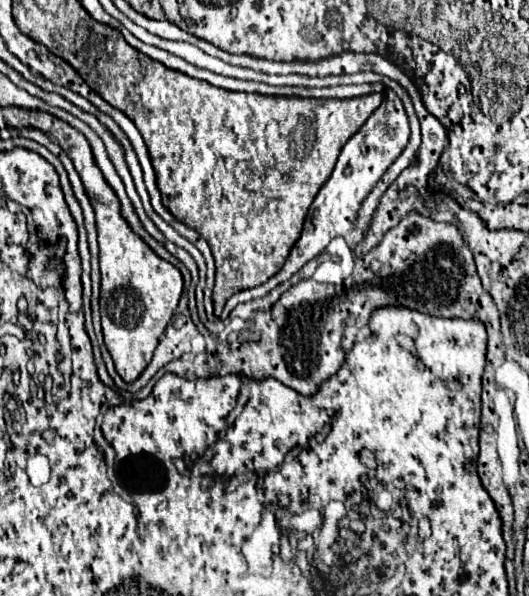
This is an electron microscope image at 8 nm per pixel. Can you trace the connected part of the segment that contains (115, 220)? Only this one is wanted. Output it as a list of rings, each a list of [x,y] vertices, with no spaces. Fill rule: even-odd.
[[[28,111],[28,127],[50,133],[58,145],[72,159],[86,195],[96,213],[98,243],[100,243],[100,273],[102,273],[102,295],[100,295],[100,315],[104,343],[114,359],[118,375],[132,383],[140,377],[146,365],[152,359],[152,353],[158,345],[160,335],[164,333],[182,293],[182,275],[180,271],[158,257],[142,237],[136,237],[120,213],[120,199],[112,187],[104,181],[102,171],[94,163],[94,155],[86,137],[72,125],[60,121],[58,117],[44,111]]]

